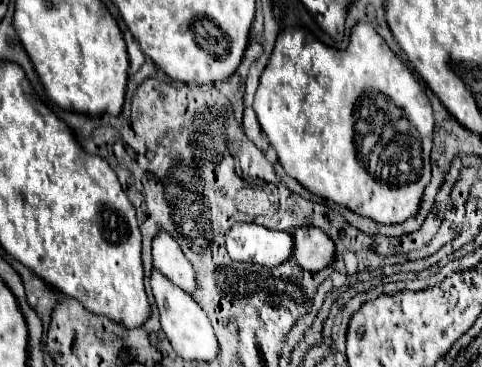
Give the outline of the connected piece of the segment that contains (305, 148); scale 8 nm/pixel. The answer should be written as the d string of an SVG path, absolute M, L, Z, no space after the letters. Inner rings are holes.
M359 21L353 27L347 49L329 47L303 27L281 31L277 35L269 63L261 73L253 109L263 133L275 147L285 173L297 179L307 191L323 199L331 199L337 205L381 225L403 223L417 213L423 189L431 179L429 153L433 135L433 109L411 69L395 57L383 37L375 33L373 27L367 27L367 23ZM359 91L375 91L383 95L363 95L355 109L353 103L359 99Z

